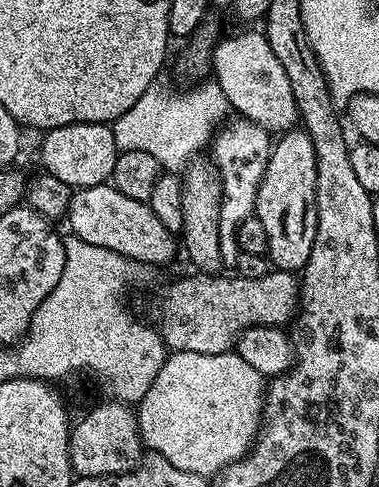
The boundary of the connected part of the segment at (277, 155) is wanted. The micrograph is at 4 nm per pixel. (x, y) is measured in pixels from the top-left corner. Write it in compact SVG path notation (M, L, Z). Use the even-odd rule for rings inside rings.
M295 127L283 133L273 142L263 181L259 183L255 197L253 216L260 219L268 234L266 253L268 260L278 271L301 271L312 255L312 243L316 243L316 151L314 140L306 130Z

